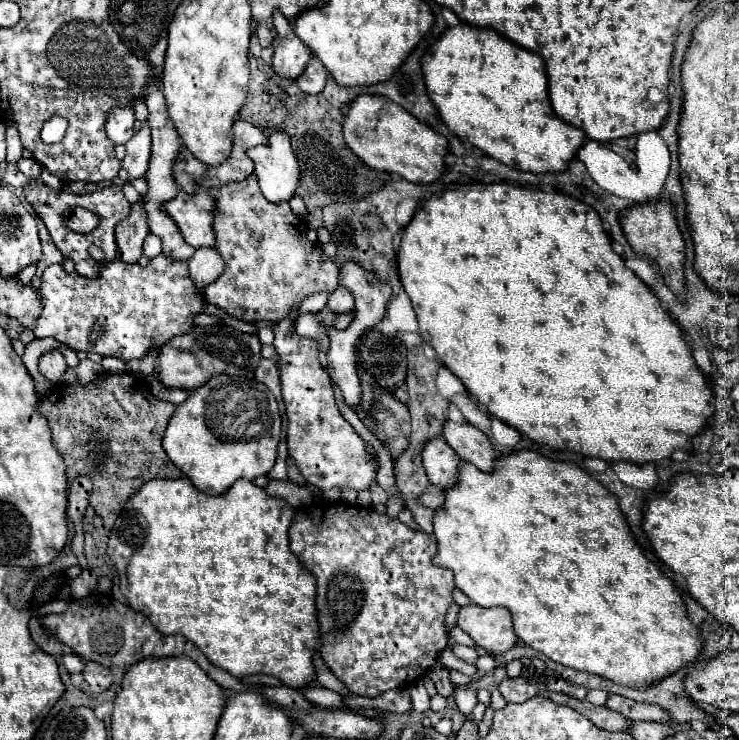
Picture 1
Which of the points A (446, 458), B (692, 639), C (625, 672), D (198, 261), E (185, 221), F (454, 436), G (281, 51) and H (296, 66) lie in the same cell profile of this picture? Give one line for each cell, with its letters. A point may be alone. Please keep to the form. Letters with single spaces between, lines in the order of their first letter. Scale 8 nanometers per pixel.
A
B C
D
E
F
G H

